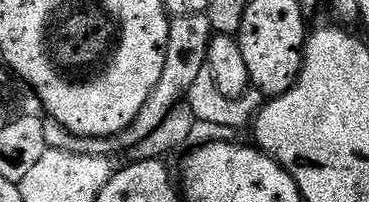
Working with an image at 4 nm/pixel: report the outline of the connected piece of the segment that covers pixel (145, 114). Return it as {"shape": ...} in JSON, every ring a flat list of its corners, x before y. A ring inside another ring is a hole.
{"shape":[[205,16,172,17,169,24,169,38,167,50,164,54,163,71,159,76,154,90,143,104,143,109,136,115,135,122,126,128,119,136,79,136,72,135,65,126,61,126,54,119,46,117,43,129,48,149,63,150,65,153,79,154,80,156,95,156,108,159,122,155,127,148,148,138,160,126,167,114,186,99,186,94,193,85,201,68,208,63,209,46,213,37,210,22]]}

